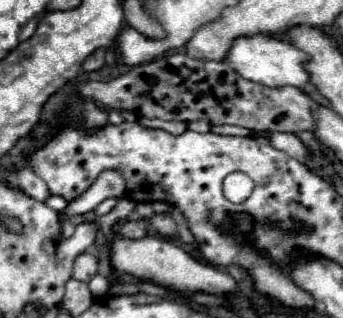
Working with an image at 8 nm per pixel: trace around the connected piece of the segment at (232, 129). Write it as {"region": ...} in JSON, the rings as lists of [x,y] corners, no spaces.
{"region":[[[213,126],[211,128],[215,134],[231,134],[231,136],[269,136],[269,132],[251,132],[241,126]]]}

